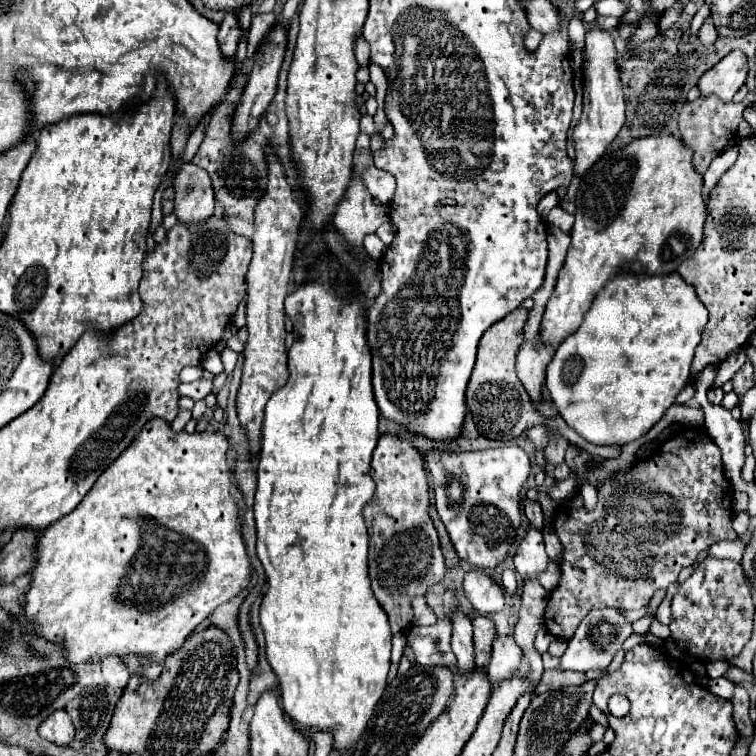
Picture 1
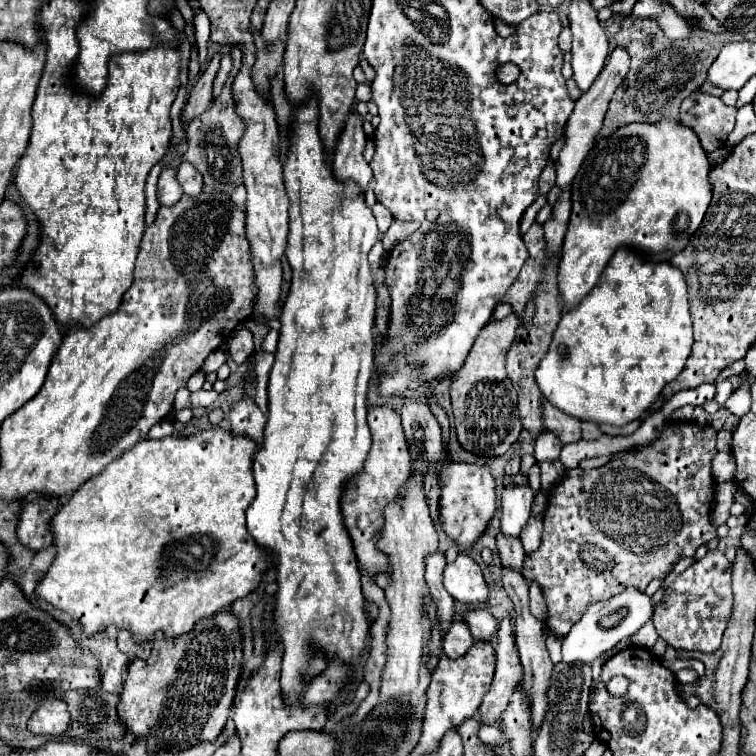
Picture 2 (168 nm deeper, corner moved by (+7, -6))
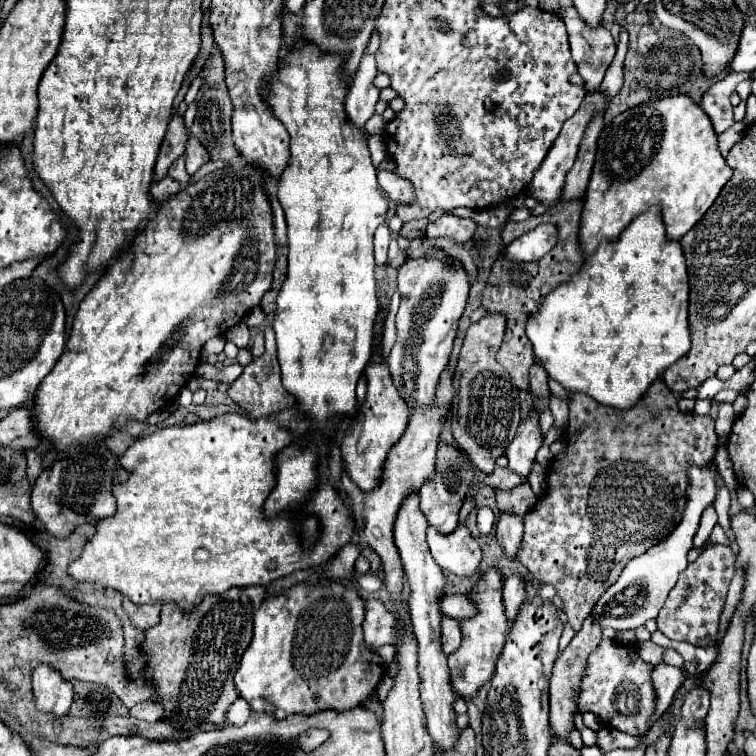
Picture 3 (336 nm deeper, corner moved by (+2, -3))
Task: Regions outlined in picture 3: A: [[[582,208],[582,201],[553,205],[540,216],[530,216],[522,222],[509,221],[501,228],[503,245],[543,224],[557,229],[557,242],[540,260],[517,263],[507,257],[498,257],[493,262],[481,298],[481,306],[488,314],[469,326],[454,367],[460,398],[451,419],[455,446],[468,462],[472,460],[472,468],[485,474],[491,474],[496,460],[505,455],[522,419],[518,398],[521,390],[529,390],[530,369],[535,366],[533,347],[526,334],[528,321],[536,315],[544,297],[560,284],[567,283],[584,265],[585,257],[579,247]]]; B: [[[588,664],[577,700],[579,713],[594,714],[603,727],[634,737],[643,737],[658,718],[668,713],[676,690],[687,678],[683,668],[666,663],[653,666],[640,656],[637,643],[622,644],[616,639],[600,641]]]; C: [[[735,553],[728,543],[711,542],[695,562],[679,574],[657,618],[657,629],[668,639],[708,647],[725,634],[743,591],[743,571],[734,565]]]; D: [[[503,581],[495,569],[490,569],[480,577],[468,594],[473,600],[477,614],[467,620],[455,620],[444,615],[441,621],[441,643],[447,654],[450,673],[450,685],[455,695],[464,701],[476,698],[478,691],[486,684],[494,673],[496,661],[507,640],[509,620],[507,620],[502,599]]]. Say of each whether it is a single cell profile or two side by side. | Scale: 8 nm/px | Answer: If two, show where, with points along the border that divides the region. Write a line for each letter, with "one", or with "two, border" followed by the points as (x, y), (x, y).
A: two, border (488, 313), (499, 312), (506, 319), (504, 335), (495, 353), (495, 359), (520, 390)
B: two, border (654, 666), (651, 680), (655, 689), (655, 709), (648, 720), (649, 727)
C: two, border (736, 568), (729, 582), (723, 610), (720, 613), (718, 638)
D: two, border (459, 621), (461, 643), (458, 648), (447, 655)

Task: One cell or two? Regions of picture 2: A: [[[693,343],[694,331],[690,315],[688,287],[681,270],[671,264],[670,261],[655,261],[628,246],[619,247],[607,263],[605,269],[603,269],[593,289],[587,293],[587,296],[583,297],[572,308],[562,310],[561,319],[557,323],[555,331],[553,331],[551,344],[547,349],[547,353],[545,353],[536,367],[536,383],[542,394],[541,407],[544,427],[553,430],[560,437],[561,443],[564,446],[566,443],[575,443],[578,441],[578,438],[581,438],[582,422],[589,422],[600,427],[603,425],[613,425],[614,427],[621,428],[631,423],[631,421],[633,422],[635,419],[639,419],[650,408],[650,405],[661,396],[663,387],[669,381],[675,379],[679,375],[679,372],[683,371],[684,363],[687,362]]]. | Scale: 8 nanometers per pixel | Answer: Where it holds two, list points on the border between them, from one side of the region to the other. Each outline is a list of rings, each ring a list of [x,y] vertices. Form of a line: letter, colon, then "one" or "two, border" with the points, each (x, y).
A: two, border (542, 396), (560, 410), (574, 416), (581, 422)

